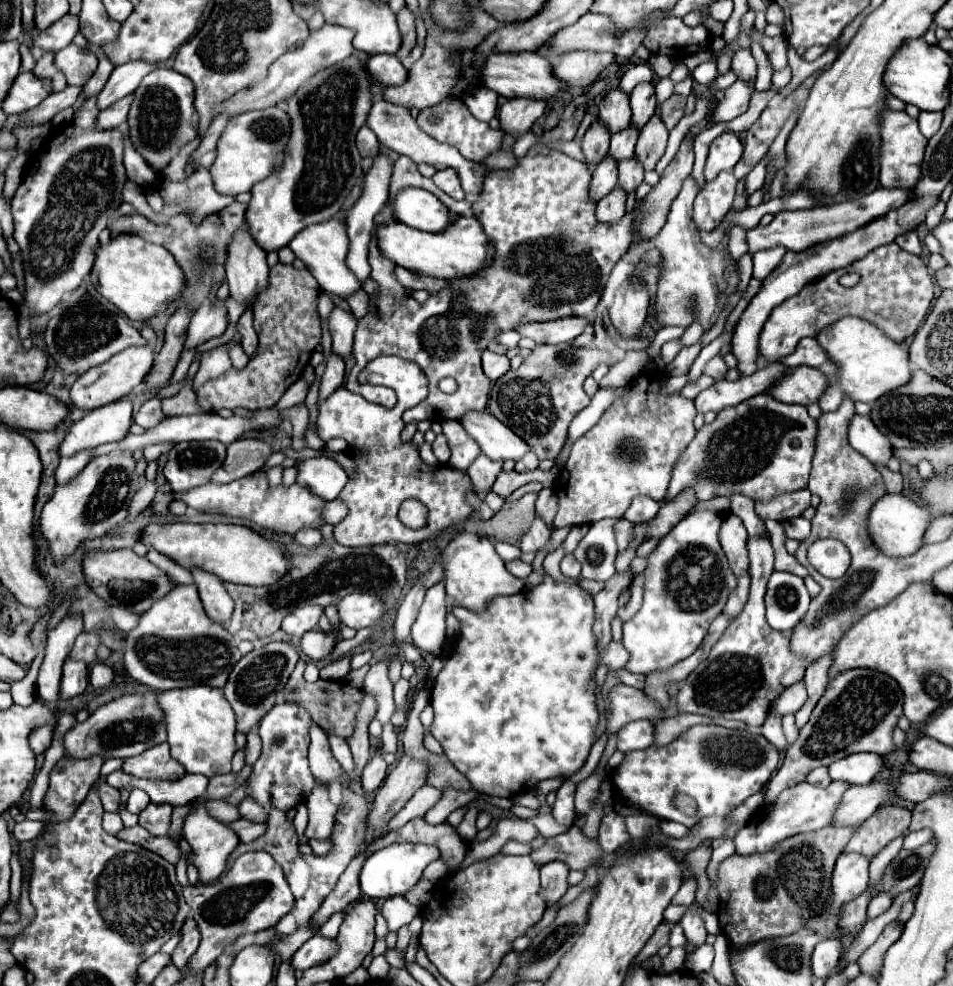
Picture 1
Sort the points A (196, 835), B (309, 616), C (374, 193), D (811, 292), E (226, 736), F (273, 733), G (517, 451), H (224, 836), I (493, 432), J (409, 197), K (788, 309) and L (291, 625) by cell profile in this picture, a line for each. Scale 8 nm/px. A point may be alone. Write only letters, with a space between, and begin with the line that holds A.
A H
B L
C
D K
E
F
G I
J

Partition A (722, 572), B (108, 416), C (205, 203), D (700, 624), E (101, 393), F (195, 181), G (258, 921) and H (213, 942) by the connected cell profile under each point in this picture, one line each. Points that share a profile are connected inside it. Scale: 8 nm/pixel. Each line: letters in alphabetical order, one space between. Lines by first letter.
A D
B
C F
E
G H

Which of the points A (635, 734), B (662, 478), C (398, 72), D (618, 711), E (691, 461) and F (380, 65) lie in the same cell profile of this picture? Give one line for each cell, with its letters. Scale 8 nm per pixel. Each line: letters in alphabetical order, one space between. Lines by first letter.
A
B
C F
D
E

